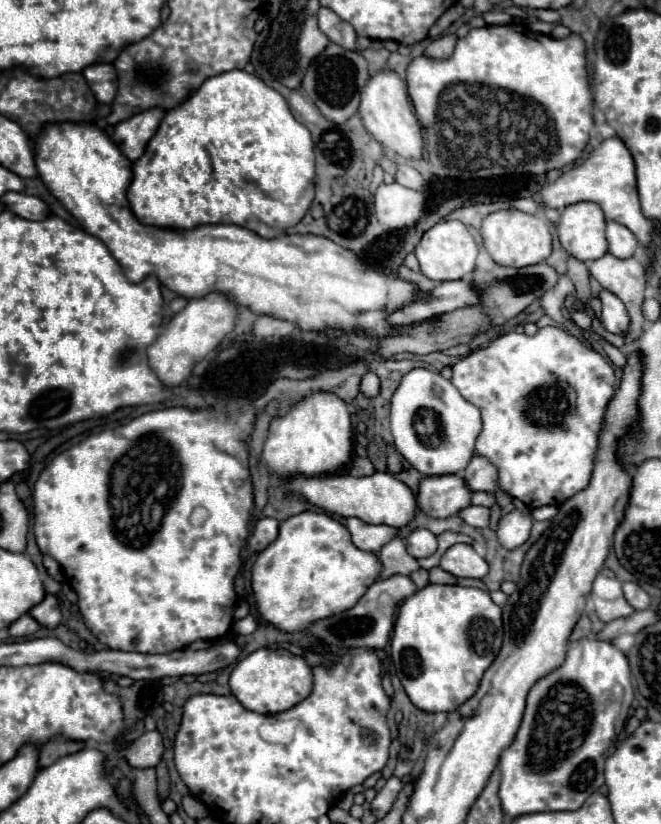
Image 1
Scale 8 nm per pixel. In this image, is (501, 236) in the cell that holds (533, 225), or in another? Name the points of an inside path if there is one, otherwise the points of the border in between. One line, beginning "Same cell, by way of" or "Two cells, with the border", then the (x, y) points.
Same cell, by way of (517, 230)

